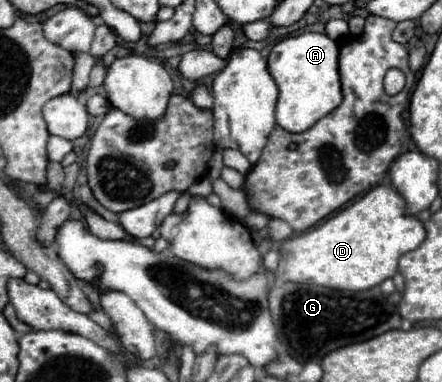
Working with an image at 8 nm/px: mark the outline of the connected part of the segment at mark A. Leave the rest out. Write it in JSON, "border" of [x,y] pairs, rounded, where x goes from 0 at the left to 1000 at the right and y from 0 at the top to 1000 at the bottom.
{"border":[[[686,86],[654,97],[613,128],[604,175],[631,228],[631,259],[622,280],[622,312],[631,332],[654,348],[686,348],[776,264],[762,154],[767,123],[735,86]]]}

